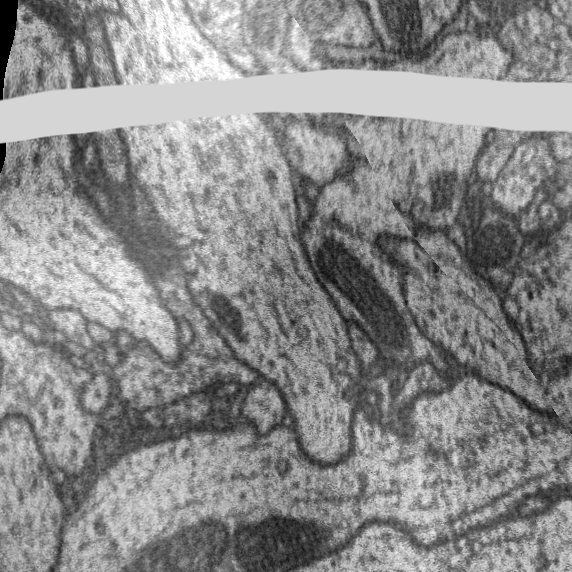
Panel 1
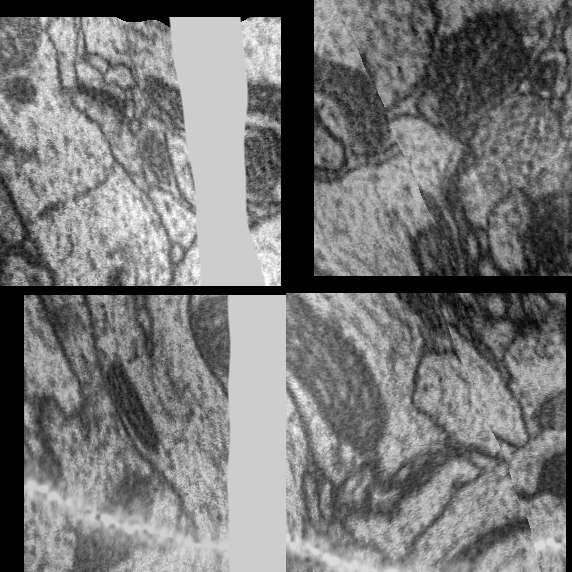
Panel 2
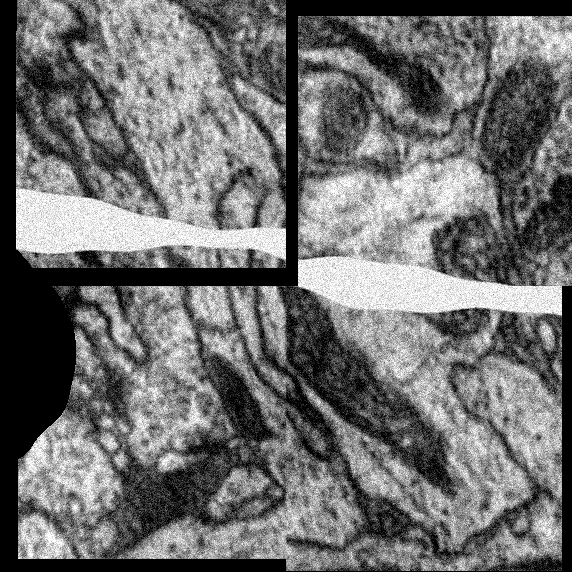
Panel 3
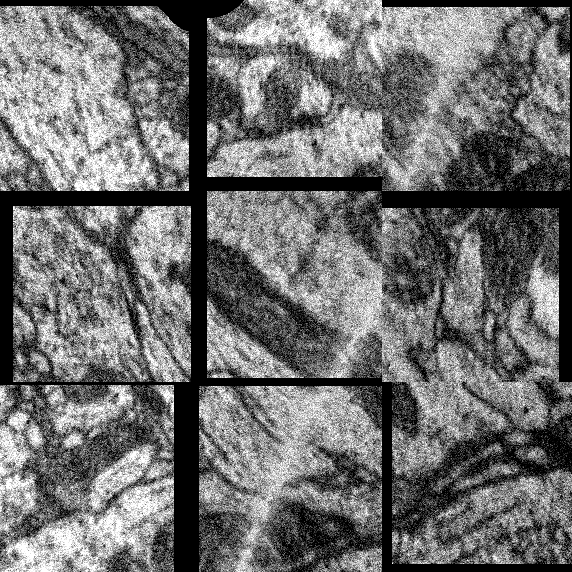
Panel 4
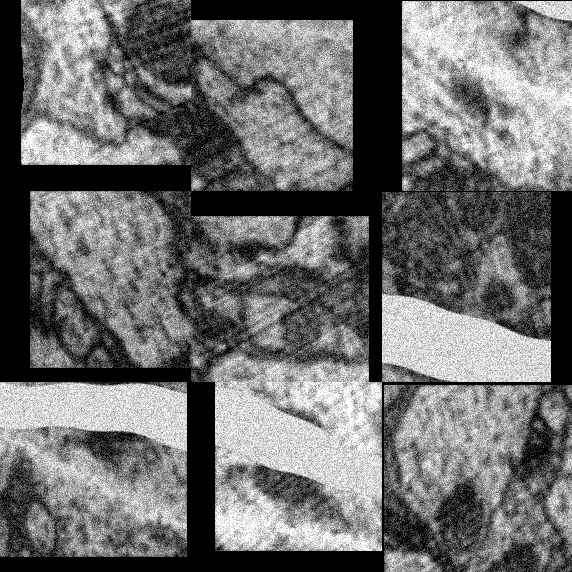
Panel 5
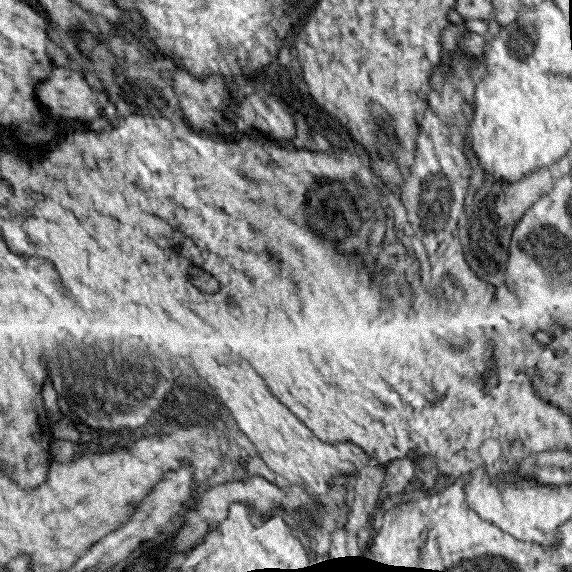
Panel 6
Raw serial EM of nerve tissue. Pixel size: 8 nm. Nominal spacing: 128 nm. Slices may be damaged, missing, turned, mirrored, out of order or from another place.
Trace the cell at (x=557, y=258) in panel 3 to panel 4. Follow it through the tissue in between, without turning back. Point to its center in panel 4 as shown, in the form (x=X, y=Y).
(x=463, y=301)

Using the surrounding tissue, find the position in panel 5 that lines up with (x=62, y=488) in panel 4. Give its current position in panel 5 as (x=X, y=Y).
(x=173, y=157)

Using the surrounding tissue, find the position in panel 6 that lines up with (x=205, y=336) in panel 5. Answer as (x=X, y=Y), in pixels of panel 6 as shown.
(x=130, y=100)

